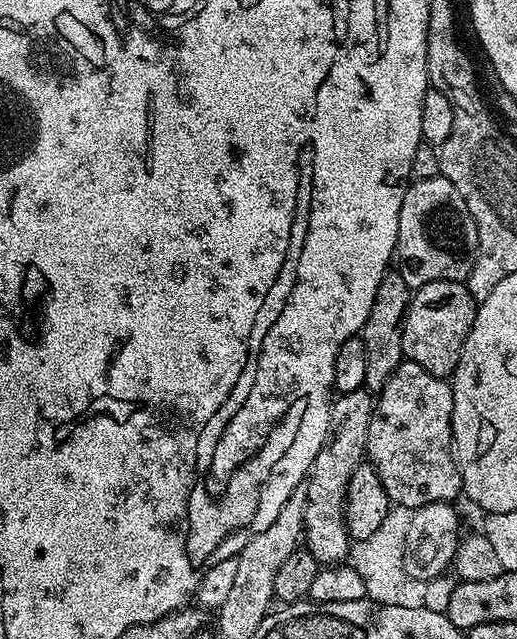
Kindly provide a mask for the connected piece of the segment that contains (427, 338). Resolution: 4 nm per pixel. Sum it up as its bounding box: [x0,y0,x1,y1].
[401,280,477,377]

